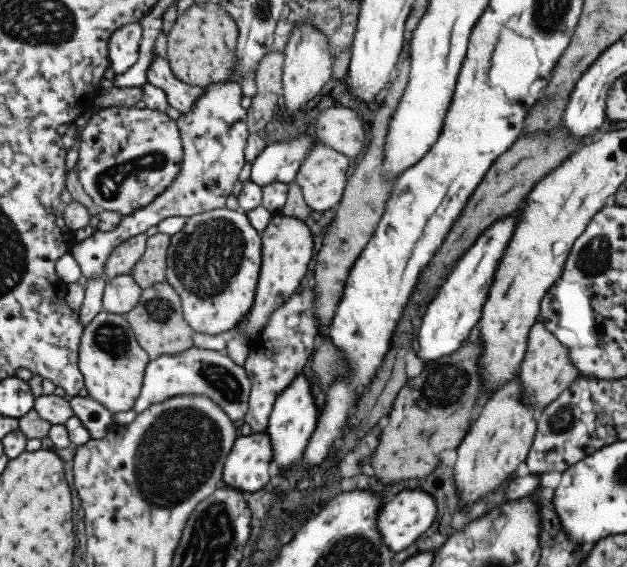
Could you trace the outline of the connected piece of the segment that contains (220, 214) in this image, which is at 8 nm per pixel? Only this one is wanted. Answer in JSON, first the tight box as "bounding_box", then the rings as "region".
{"bounding_box":[164,207,259,335],"region":[[[223,207],[186,217],[183,228],[170,236],[164,277],[165,282],[179,294],[183,321],[193,333],[228,335],[233,333],[235,326],[243,323],[253,305],[259,269],[259,233],[248,223],[243,211]]]}

